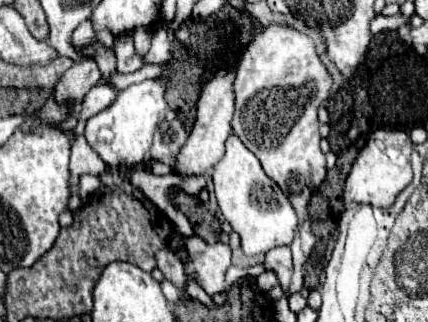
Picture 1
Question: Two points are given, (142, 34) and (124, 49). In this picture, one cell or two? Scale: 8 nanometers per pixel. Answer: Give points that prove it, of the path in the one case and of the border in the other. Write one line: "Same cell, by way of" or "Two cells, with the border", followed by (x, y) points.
Two cells, with the border (132, 33), (137, 53), (139, 53), (139, 55), (144, 56)

